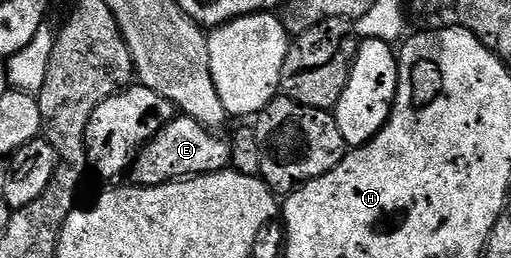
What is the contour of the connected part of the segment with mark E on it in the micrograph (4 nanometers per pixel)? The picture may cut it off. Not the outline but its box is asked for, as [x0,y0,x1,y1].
[131,114,235,187]

